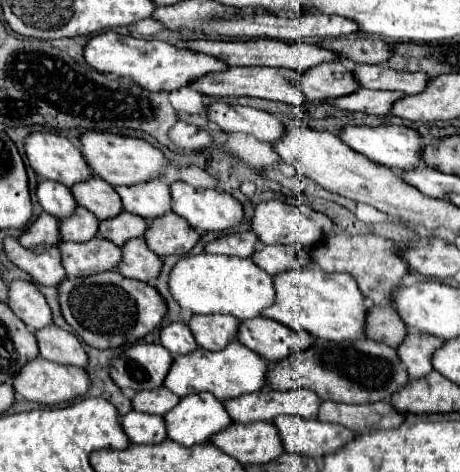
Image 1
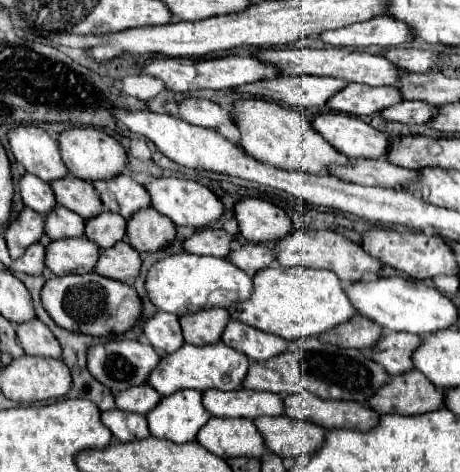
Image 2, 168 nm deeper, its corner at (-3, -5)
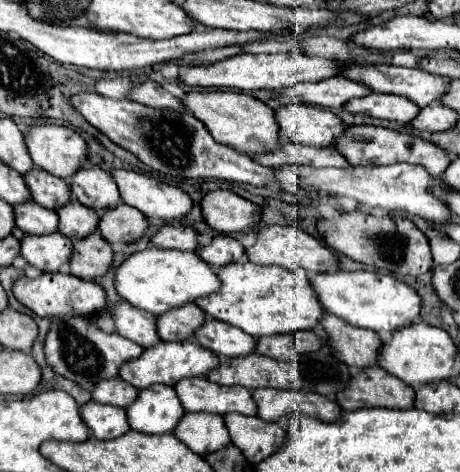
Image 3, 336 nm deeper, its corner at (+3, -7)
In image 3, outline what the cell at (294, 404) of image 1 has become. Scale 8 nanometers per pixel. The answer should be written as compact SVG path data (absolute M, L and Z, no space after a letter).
M182 380L174 388L186 408L186 412L210 412L230 414L238 412L244 416L256 416L258 406L252 400L252 392L244 386L220 386L210 380Z

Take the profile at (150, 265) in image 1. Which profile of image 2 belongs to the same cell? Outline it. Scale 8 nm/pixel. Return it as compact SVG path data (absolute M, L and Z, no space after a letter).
M126 240L116 242L110 250L100 250L94 272L112 280L136 278L140 272L140 254Z

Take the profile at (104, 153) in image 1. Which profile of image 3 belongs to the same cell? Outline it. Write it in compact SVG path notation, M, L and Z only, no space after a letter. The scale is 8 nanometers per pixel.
M32 126L26 144L34 164L58 178L74 176L90 156L84 138L68 126Z

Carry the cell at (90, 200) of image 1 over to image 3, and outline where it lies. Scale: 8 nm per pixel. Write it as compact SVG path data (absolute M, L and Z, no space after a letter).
M34 168L32 172L28 172L24 176L24 180L32 192L34 202L44 208L58 210L72 200L72 190L70 190L68 182L44 172L42 168Z

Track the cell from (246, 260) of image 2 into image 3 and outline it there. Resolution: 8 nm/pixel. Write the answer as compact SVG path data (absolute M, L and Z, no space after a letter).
M216 236L210 246L200 248L198 256L202 256L214 268L222 268L222 266L234 264L234 262L244 262L246 250L238 240L234 240L230 236Z

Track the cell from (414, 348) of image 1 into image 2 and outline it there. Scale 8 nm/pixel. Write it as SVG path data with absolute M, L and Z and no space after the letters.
M386 332L372 348L374 362L378 362L390 376L412 370L412 352L418 348L420 338L416 334Z

